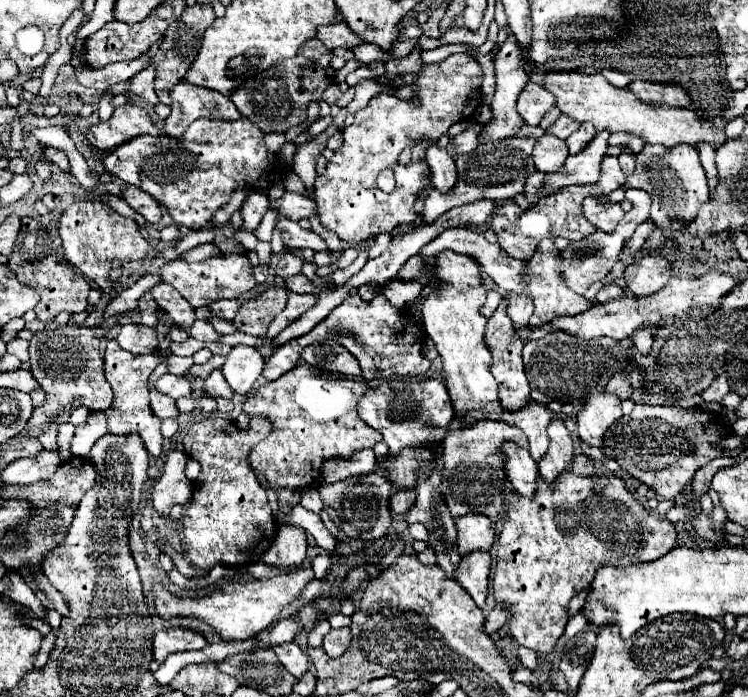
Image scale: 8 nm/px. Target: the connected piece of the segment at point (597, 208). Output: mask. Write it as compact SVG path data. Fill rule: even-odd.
M586 197L582 205L582 215L600 231L612 233L618 221L624 217L624 211L618 203L600 203L596 197Z

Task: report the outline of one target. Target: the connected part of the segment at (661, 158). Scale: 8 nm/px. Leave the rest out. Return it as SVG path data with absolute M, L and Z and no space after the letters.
M686 143L674 145L672 149L662 145L646 145L644 151L636 155L636 171L626 179L622 191L626 189L644 189L650 193L650 219L668 239L674 239L696 217L700 205L708 201L708 183L698 151L694 145Z

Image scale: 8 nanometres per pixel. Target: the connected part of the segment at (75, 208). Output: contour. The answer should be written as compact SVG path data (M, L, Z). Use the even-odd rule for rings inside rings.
M78 201L68 208L60 219L60 237L64 243L66 259L86 279L92 279L104 293L110 293L108 281L110 269L118 269L124 263L140 261L148 253L148 241L142 237L134 219L122 217L100 201Z

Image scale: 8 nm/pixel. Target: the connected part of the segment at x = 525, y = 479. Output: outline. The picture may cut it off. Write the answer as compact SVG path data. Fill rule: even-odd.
M504 443L500 447L500 453L504 457L504 469L506 479L514 485L514 489L524 495L532 497L536 491L536 479L538 479L538 465L530 457L528 449L522 449L514 443Z

